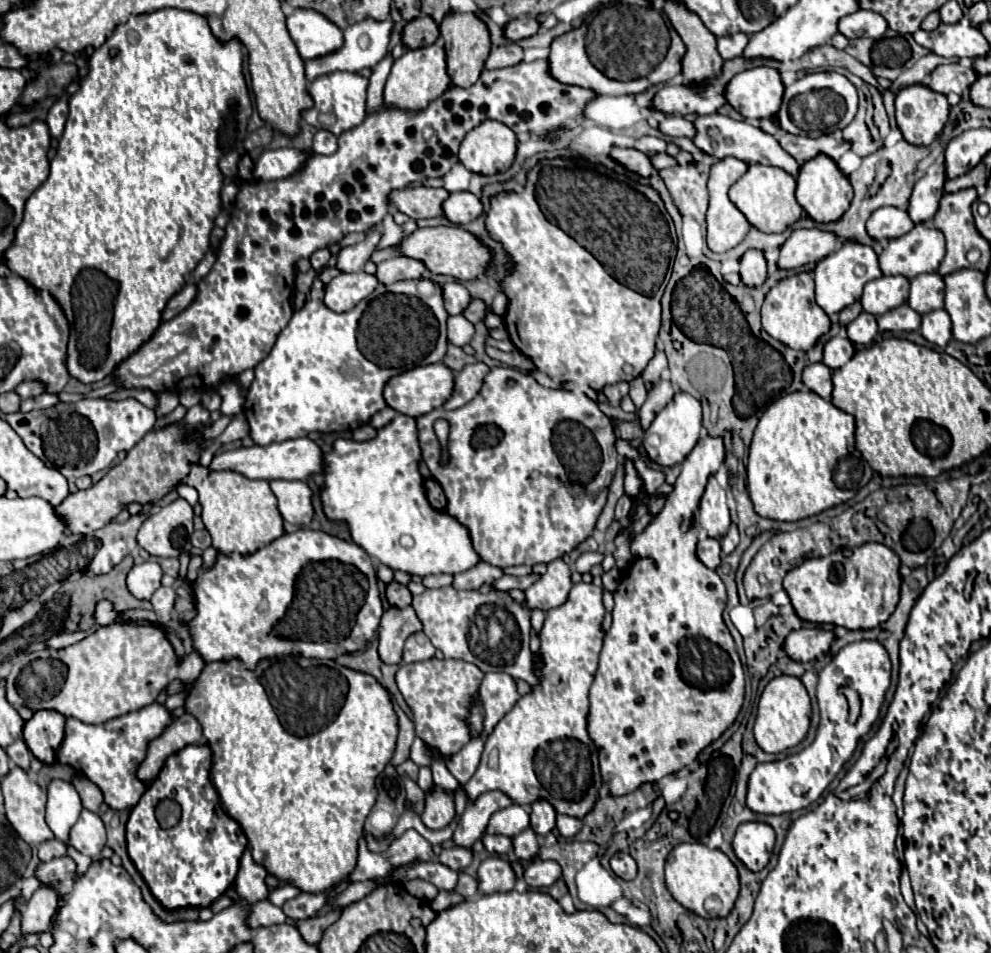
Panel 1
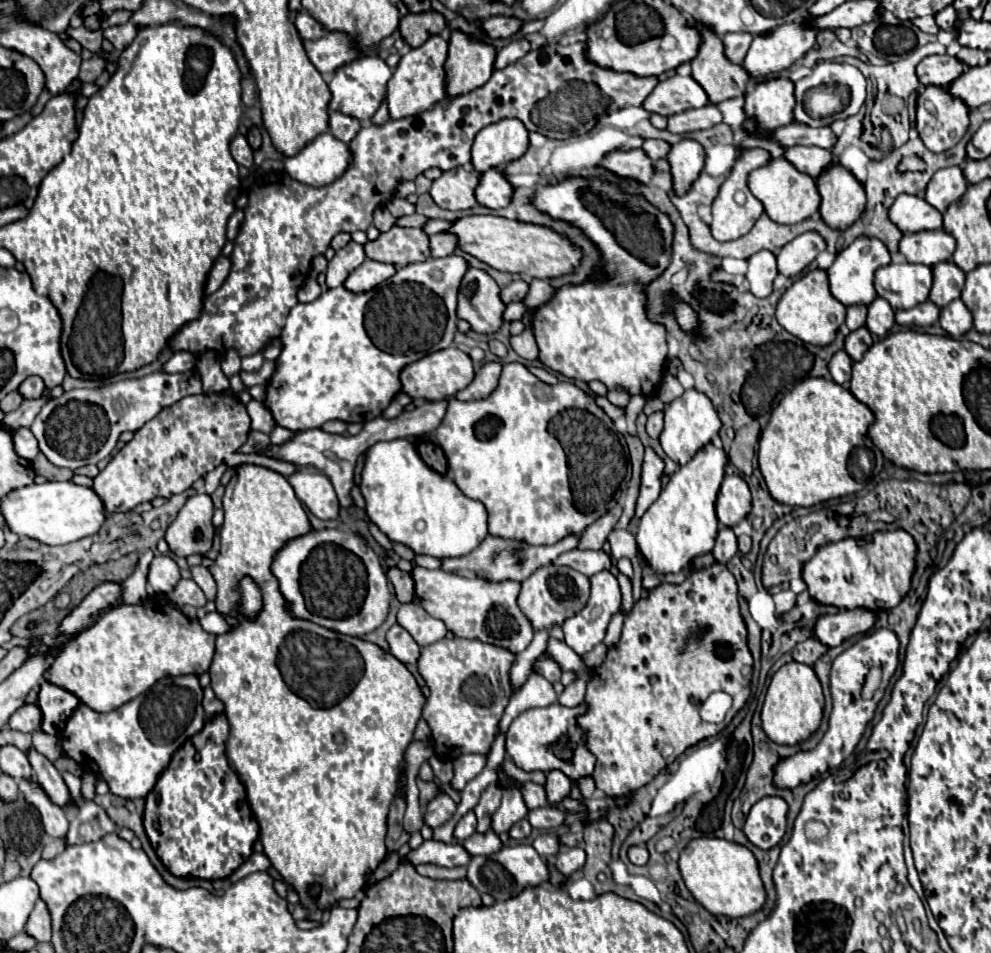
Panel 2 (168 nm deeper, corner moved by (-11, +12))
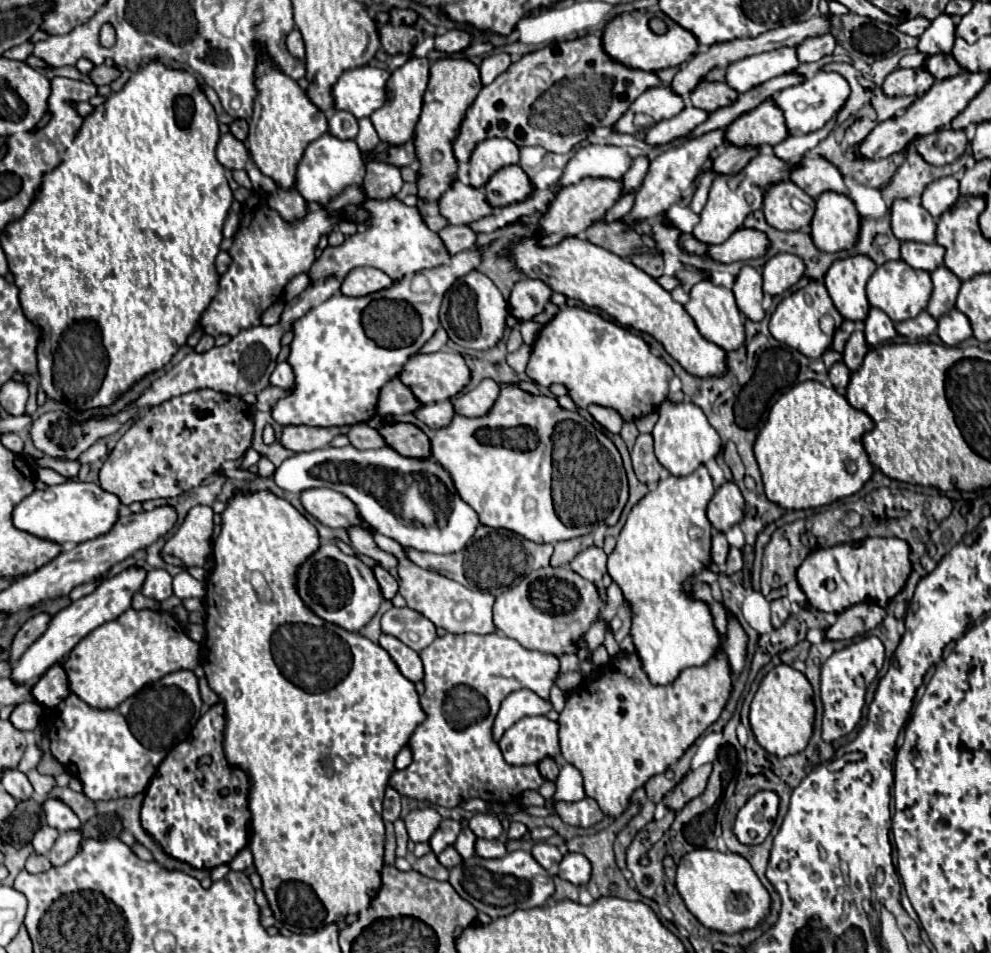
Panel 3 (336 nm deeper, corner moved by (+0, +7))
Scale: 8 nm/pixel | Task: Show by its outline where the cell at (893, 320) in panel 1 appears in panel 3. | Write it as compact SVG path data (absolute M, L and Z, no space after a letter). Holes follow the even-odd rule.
M925 310L919 316L915 316L915 318L909 318L909 320L903 320L903 322L895 324L895 330L901 336L911 338L911 340L925 338L925 336L933 334L935 328L937 328L937 320L933 316L929 316Z

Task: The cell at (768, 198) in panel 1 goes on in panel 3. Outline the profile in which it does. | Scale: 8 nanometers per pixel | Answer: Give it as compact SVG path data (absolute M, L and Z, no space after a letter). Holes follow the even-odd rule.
M791 180L771 184L763 196L763 214L767 224L783 232L801 230L805 224L811 222L813 212L815 212L815 200L801 188L797 188ZM791 198L799 198L809 208L805 212L795 212L791 208Z

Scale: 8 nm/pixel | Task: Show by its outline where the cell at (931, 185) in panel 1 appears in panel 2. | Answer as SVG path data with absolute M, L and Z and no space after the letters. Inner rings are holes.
M946 167L934 173L926 189L926 201L940 213L948 209L950 203L960 199L968 189L968 181L960 167Z

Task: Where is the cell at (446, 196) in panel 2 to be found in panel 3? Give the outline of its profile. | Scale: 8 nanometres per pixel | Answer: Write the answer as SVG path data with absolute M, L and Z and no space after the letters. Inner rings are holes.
M453 180L447 192L437 200L437 206L449 224L469 224L491 214L493 210L485 200L483 188L465 186L459 180Z

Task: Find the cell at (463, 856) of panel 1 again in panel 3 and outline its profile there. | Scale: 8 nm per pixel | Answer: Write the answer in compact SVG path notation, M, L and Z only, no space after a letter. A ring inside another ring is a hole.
M477 840L475 854L481 858L501 858L505 856L505 844L499 840Z

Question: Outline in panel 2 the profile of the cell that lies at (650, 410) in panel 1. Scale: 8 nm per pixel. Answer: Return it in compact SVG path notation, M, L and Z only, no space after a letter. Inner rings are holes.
M654 413L648 417L648 423L646 423L646 431L652 439L658 439L660 437L660 431L662 431L662 413Z

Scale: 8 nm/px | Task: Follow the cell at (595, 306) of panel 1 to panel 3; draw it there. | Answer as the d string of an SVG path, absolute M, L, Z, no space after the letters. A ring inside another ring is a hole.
M563 304L553 320L539 330L531 348L527 376L539 386L565 384L569 396L581 408L589 404L609 406L615 408L623 420L633 422L653 412L667 398L673 370L651 354L641 336L605 320L597 312Z

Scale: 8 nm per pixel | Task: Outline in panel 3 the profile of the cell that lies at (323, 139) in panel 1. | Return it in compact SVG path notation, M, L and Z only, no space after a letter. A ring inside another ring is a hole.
M335 110L329 116L329 132L339 140L353 140L357 136L357 120L349 112Z

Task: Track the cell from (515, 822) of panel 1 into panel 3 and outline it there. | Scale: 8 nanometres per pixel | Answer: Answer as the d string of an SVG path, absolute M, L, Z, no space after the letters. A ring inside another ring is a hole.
M473 814L473 818L469 820L469 828L473 830L473 834L477 838L485 838L485 840L495 840L501 836L503 828L497 816L493 814Z

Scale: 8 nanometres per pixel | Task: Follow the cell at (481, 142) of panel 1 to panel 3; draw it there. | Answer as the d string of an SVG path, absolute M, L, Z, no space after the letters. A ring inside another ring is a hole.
M489 138L477 144L469 158L469 178L473 188L481 188L499 168L517 164L519 148L505 138Z

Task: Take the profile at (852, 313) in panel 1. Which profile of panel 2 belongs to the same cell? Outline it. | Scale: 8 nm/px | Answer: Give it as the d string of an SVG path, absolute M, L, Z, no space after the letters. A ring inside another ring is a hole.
M854 305L854 307L848 307L848 313L846 313L846 327L850 331L856 331L858 327L862 327L866 323L866 305Z

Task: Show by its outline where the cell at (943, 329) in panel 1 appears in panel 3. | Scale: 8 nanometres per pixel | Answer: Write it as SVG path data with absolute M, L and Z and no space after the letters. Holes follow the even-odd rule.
M953 308L937 320L937 334L947 346L955 346L955 344L967 340L973 332L971 332L969 318L963 312L959 312L957 308Z

